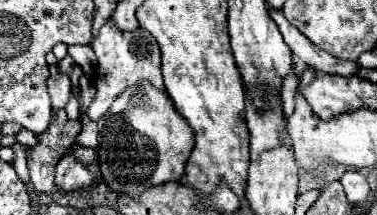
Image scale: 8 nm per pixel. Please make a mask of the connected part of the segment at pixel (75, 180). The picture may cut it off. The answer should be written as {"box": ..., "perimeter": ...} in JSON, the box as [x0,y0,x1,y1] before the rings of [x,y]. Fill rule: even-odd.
{"box":[56,152,98,192],"perimeter":[[[68,152],[66,156],[62,156],[62,160],[56,166],[56,180],[58,180],[58,188],[60,192],[72,192],[80,186],[96,186],[98,178],[94,176],[94,172],[82,164],[74,152]]]}

